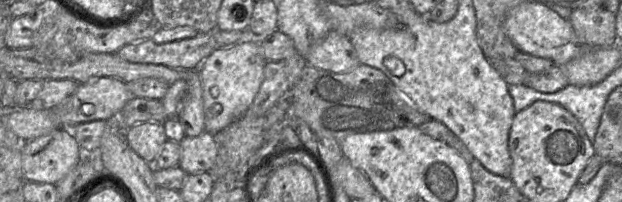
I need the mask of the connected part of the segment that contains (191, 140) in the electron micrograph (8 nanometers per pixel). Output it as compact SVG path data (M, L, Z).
M204 131L196 137L185 136L180 142L179 167L187 174L210 172L217 161L217 144L214 135Z

